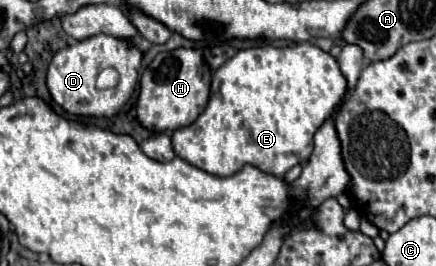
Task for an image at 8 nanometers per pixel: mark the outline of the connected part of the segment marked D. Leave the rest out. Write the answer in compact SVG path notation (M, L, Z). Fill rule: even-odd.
M94 35L90 39L84 39L84 41L78 41L74 45L60 49L52 57L48 71L46 71L46 85L48 85L52 101L70 115L114 117L124 107L124 103L130 99L130 95L134 93L140 61L142 61L142 53L138 49L128 47L128 43L124 43L122 39L112 39L110 35ZM106 67L118 69L120 83L112 91L98 91L96 75Z

